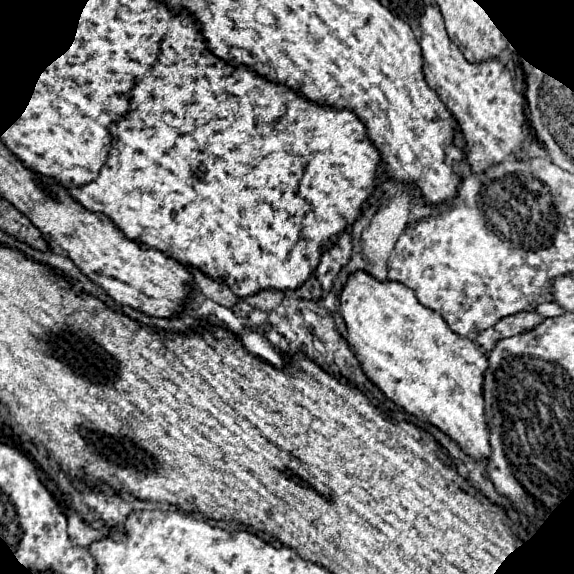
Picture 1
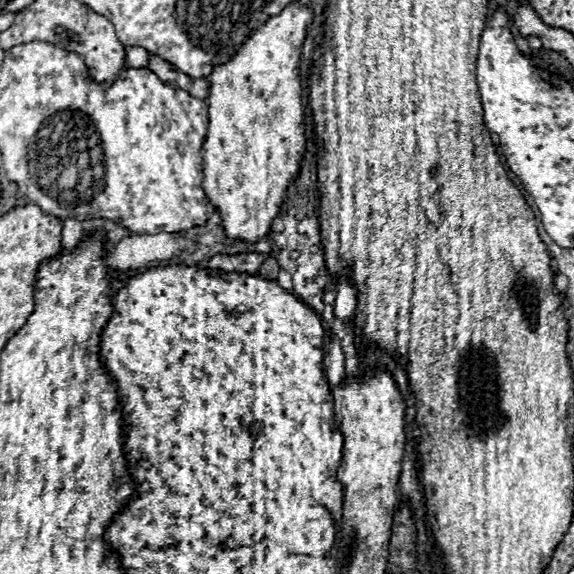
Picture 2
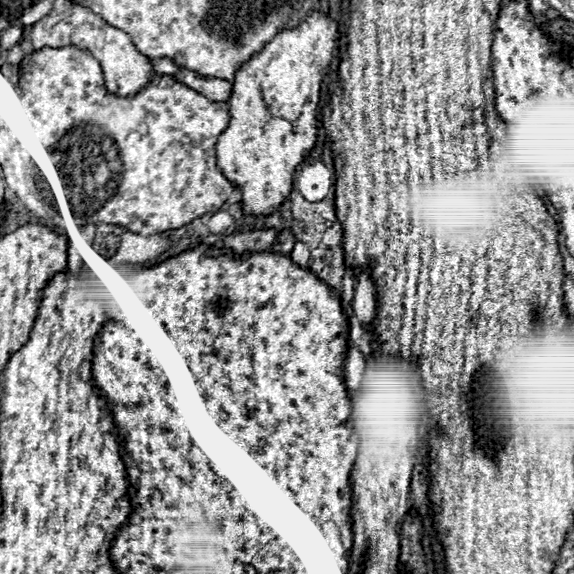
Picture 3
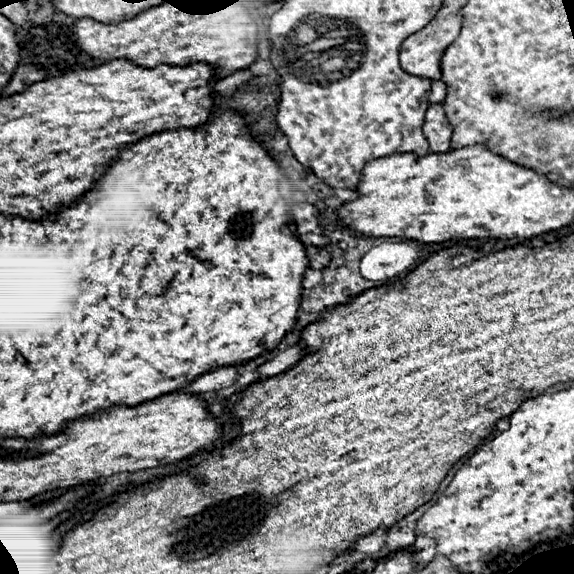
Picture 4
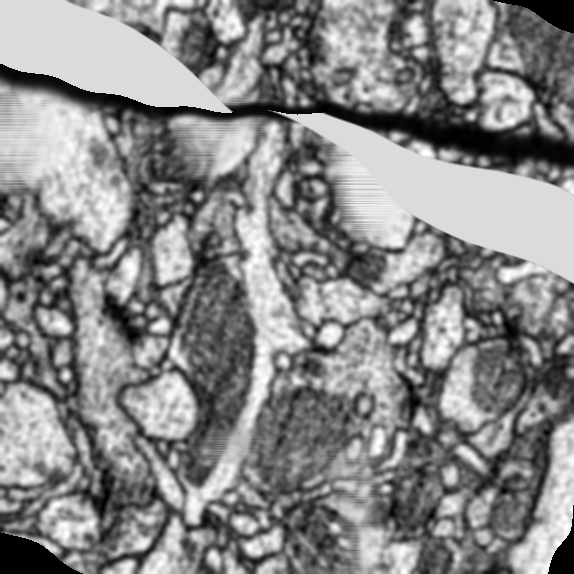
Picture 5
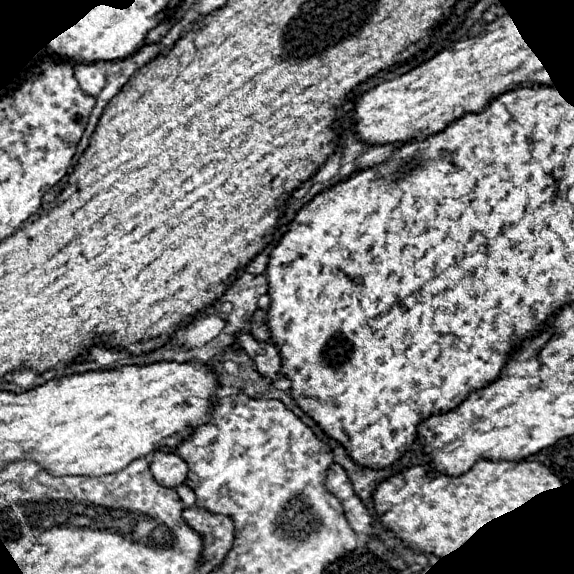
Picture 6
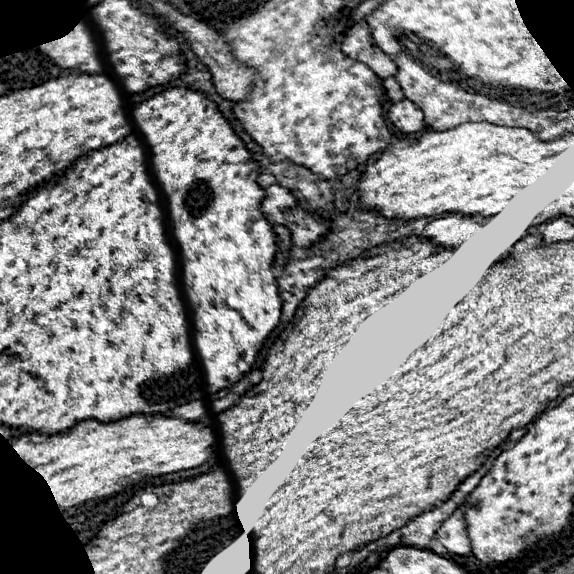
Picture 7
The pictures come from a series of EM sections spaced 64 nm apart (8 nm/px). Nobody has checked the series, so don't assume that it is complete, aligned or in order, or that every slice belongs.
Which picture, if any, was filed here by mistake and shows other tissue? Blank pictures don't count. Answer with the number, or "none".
5

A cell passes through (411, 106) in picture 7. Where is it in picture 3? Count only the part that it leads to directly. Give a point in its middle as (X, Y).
(217, 90)

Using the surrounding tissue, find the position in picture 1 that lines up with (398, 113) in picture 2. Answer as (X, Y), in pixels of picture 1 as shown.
(354, 486)

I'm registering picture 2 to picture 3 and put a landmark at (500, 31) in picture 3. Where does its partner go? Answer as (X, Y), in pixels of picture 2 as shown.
(485, 52)

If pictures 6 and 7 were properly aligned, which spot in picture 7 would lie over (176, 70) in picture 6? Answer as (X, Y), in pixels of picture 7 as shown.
(356, 523)

